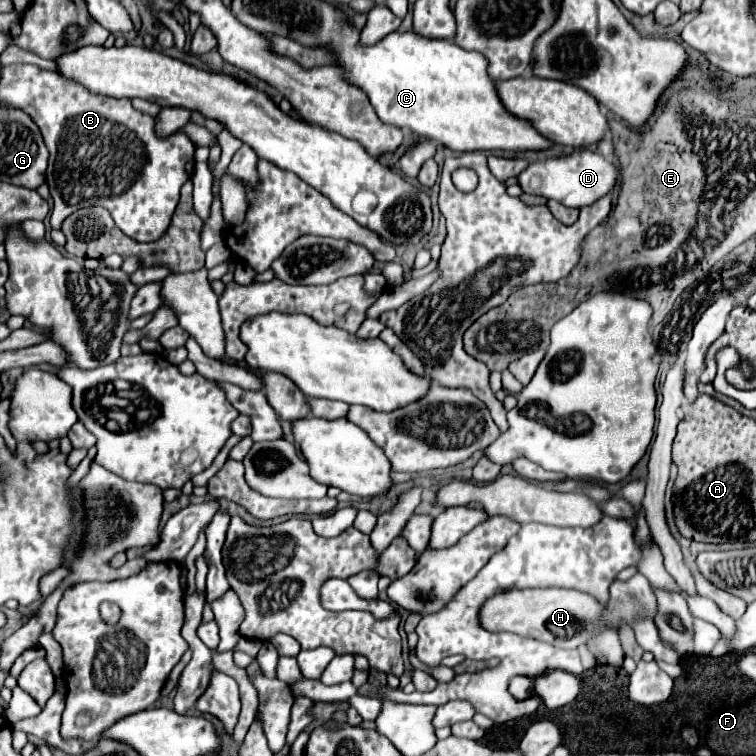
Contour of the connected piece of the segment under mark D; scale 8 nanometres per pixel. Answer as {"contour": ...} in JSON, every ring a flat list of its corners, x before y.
{"contour":[[582,149,562,157,550,157,544,161,530,163,518,177,518,185,528,195,540,195,546,199,556,199,566,207,584,207,592,205,606,193,610,193,618,179,618,169,612,161,604,159,600,153]]}

